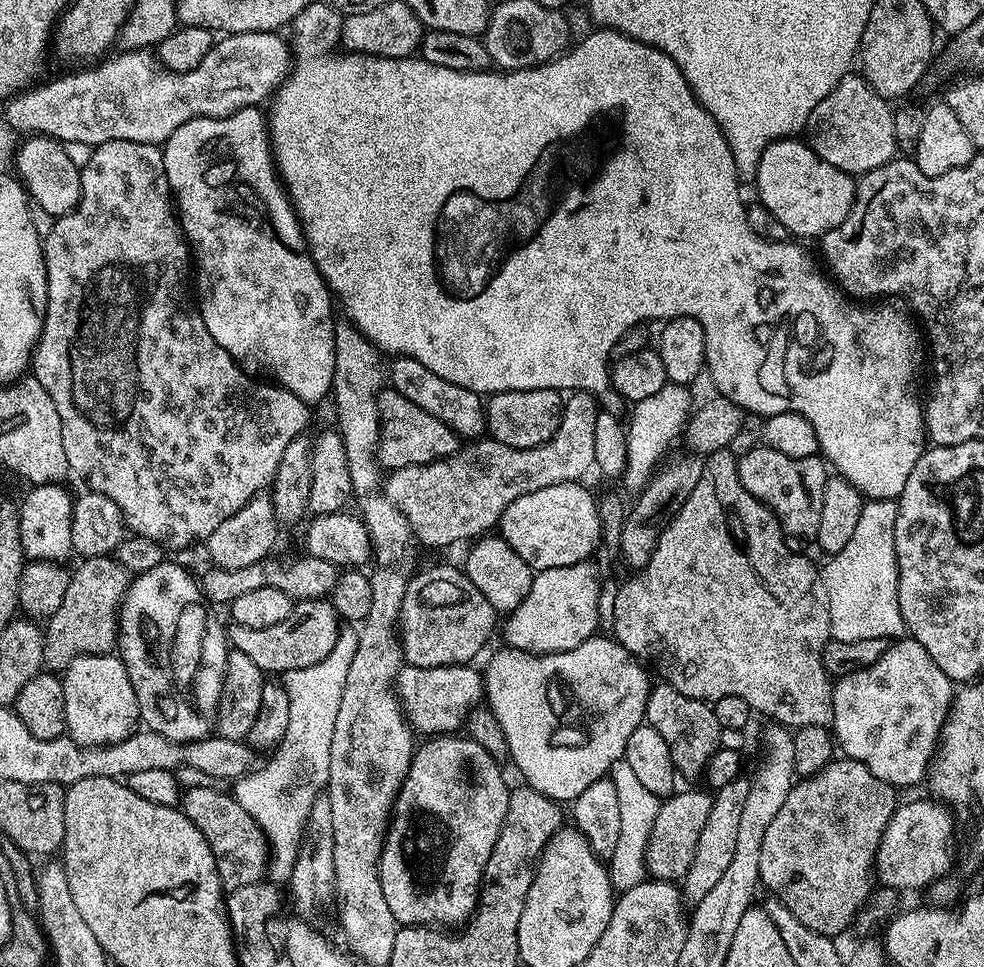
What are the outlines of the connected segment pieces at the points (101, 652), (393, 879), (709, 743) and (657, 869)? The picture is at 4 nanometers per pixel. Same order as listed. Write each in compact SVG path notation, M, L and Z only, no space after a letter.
M111 555L90 556L79 561L80 565L70 572L70 586L66 586L66 595L62 597L62 606L47 617L44 631L44 663L49 669L63 670L74 658L79 656L107 656L118 648L118 613L120 603L128 592L130 573Z
M441 734L423 741L425 744L415 749L412 761L408 766L400 793L394 801L394 811L390 817L387 832L384 834L384 848L380 851L380 882L382 894L386 897L386 906L390 906L390 914L394 914L397 925L427 924L429 926L460 926L475 913L480 902L480 885L484 878L484 867L494 850L494 842L498 842L498 834L504 825L506 810L508 809L508 794L510 784L504 781L500 773L501 765L478 742L469 740L460 734Z
M663 682L651 685L648 701L644 707L644 719L662 739L670 750L670 758L674 762L677 773L681 777L696 776L705 771L710 758L720 747L720 723L714 718L712 704L703 700L686 698L686 694L678 694L674 686Z
M680 790L661 803L646 846L644 867L649 877L673 882L683 881L684 875L690 870L690 862L694 862L698 838L701 837L702 828L706 826L712 810L712 796L707 791L704 792Z

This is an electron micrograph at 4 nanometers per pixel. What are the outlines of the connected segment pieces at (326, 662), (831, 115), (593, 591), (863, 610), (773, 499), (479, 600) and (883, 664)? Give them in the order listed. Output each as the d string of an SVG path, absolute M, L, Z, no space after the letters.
M341 631L338 642L334 642L334 650L322 658L322 662L314 662L314 666L306 666L302 670L290 670L283 673L282 683L286 694L290 694L290 726L286 726L284 741L271 753L272 761L265 768L257 767L250 778L235 781L234 795L236 801L258 822L270 845L267 879L277 886L289 883L295 863L298 862L302 845L306 840L305 828L311 816L311 808L328 787L330 778L330 742L334 739L334 721L338 718L338 706L342 706L342 690L346 686L346 673L350 671L350 662L358 650L359 631Z
M849 74L814 106L806 125L806 142L830 166L849 174L863 174L890 162L897 155L894 108L860 74Z
M591 561L541 569L524 593L524 600L503 621L504 644L519 652L564 653L576 649L598 631L601 577Z
M868 500L850 542L822 568L822 596L827 603L831 639L862 642L862 638L891 641L905 635L898 606L898 562L894 550L896 500Z
M761 446L739 457L737 470L742 486L775 514L784 529L785 537L815 537L818 521L822 518L822 490L830 479L829 469L819 455L786 458L786 454L778 454L778 450Z
M434 566L423 572L419 571L415 573L408 581L407 584L407 594L403 599L403 604L400 607L400 622L398 625L398 635L401 639L401 648L404 649L405 661L414 668L429 669L433 666L446 666L446 665L456 665L456 664L468 664L472 662L482 650L482 648L487 644L495 626L497 629L498 620L496 624L496 619L498 619L498 613L496 608L491 606L490 602L483 597L482 592L478 590L472 582L470 582L467 573L459 567L452 566Z
M900 638L889 645L886 654L882 654L882 658L878 658L878 662L874 662L865 668L858 668L854 674L846 674L839 677L832 685L832 722L830 731L834 737L835 743L838 745L847 759L854 762L862 762L862 766L866 766L866 770L870 770L870 774L874 774L874 778L878 778L882 782L891 784L897 790L903 788L912 788L915 784L923 785L925 783L928 769L935 757L938 747L938 737L940 731L944 728L944 723L948 721L948 712L952 708L952 697L954 695L954 682L950 678L946 678L946 674L942 674L942 670L938 670L934 658L930 658L930 654L926 654L926 650L922 650L922 646L917 640L911 638Z

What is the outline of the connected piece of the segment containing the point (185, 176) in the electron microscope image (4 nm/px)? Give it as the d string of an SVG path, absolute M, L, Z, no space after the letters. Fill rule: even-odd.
M259 107L243 108L229 116L218 118L194 118L164 141L162 151L164 153L164 169L168 184L172 187L174 207L178 213L180 227L184 230L184 238L188 241L191 255L194 257L194 292L198 297L198 307L202 314L202 322L206 322L206 330L214 337L214 342L226 350L235 358L236 363L249 374L259 374L269 381L275 382L279 387L284 388L290 394L294 394L303 404L315 406L319 400L328 400L332 391L332 379L334 378L334 330L336 320L332 316L334 309L334 297L328 290L328 283L318 270L318 266L312 260L308 252L308 243L304 241L304 232L300 228L300 219L292 211L292 205L276 171L276 161L272 158L272 142L268 139L268 121L265 113ZM240 192L252 192L248 200Z

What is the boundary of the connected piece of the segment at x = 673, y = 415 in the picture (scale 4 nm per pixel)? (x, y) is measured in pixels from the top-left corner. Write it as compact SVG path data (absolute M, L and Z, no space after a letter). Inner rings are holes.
M669 383L658 390L651 398L632 404L632 421L627 421L628 433L628 461L622 469L624 488L631 494L643 492L648 485L658 465L665 459L664 451L676 440L676 435L683 433L693 411L692 396L689 389L682 384ZM661 459L661 460L660 460ZM660 460L660 461L659 461ZM657 463L657 464L656 464Z

